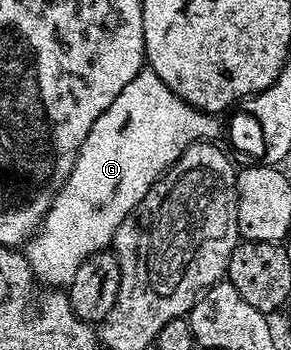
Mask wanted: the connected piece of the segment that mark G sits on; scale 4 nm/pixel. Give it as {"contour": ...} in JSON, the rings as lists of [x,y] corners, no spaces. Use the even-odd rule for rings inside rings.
{"contour":[[[144,67],[143,71],[113,98],[109,110],[93,122],[85,142],[75,159],[69,178],[55,195],[47,216],[39,225],[38,232],[32,235],[25,245],[25,255],[33,270],[35,279],[40,285],[51,290],[63,290],[73,282],[73,274],[87,261],[94,252],[101,252],[112,247],[115,232],[125,222],[125,218],[151,192],[152,186],[163,177],[163,174],[174,168],[180,155],[189,150],[189,146],[210,141],[212,113],[203,112],[192,104],[186,104],[152,68]]]}

